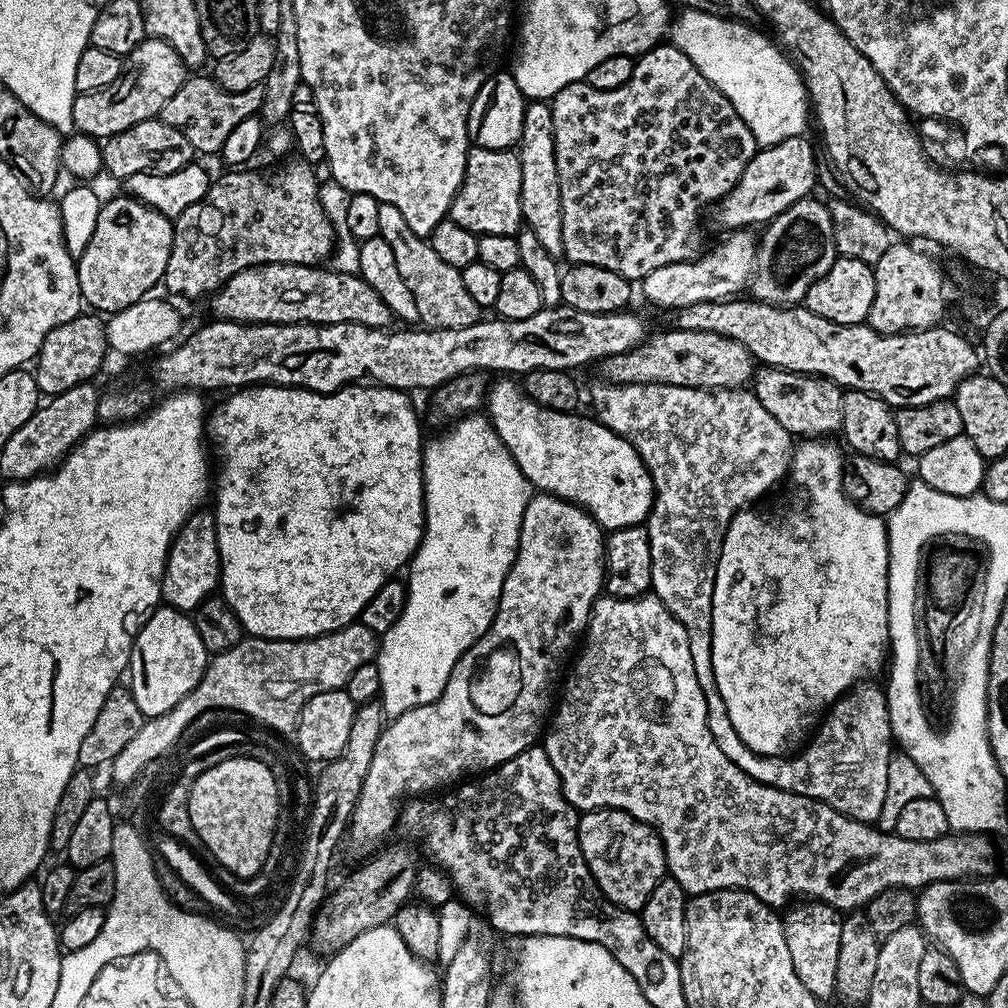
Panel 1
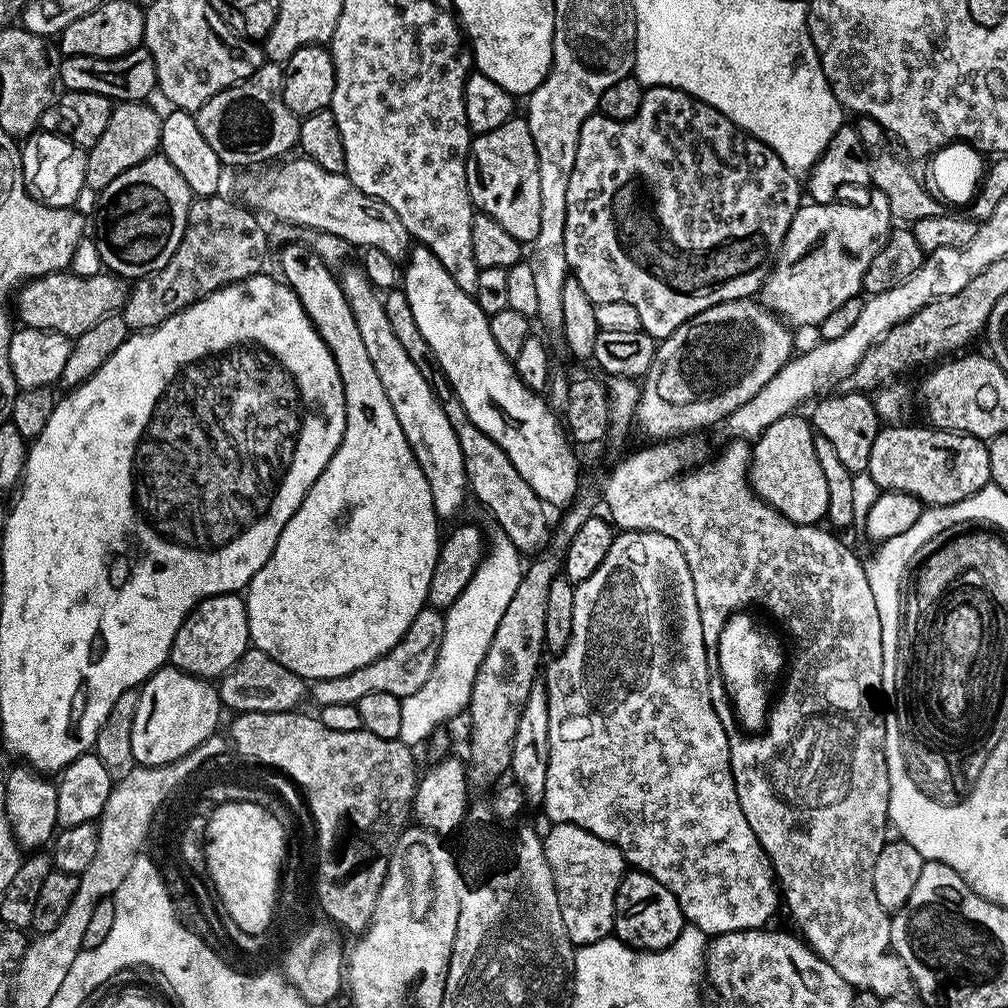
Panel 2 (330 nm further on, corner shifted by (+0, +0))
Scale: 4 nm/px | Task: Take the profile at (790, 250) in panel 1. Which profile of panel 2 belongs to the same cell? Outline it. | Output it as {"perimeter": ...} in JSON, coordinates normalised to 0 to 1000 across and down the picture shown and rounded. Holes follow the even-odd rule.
{"perimeter":[[[865,187],[862,191],[857,202],[795,201],[794,207],[784,220],[784,228],[780,228],[780,236],[768,255],[766,268],[752,291],[753,297],[763,310],[769,310],[775,317],[786,323],[813,323],[824,310],[835,304],[835,300],[850,297],[854,293],[859,264],[863,264],[867,252],[871,252],[887,225],[887,215],[883,200],[879,200],[879,192],[875,192],[875,188],[870,187]]]}

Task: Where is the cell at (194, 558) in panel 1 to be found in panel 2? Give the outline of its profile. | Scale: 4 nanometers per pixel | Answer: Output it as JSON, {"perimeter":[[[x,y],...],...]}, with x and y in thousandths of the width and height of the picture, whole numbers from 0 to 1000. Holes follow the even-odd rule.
{"perimeter":[[[225,587],[199,595],[181,617],[181,621],[177,621],[177,629],[173,629],[169,644],[169,659],[189,671],[210,677],[228,666],[246,642],[246,601],[243,592]]]}

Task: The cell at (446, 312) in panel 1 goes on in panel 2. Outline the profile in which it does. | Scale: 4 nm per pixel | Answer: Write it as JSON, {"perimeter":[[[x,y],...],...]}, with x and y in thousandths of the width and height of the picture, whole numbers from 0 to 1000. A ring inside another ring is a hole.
{"perimeter":[[[283,158],[273,165],[262,165],[259,171],[244,176],[238,187],[241,201],[263,215],[271,214],[271,219],[292,222],[299,228],[313,226],[314,231],[333,233],[346,244],[354,242],[357,248],[374,246],[394,260],[404,255],[407,249],[405,229],[399,224],[399,216],[395,216],[383,200],[359,192],[359,188],[338,172],[324,171],[308,158],[297,158]]]}

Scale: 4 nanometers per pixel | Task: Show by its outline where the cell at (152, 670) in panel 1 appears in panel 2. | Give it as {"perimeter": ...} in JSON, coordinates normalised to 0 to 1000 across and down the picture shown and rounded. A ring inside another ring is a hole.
{"perimeter":[[[164,661],[156,665],[138,684],[137,704],[133,708],[133,724],[129,724],[129,744],[133,744],[136,759],[160,761],[188,748],[198,737],[204,736],[215,725],[220,699],[215,680],[197,671],[189,671],[180,663]]]}

